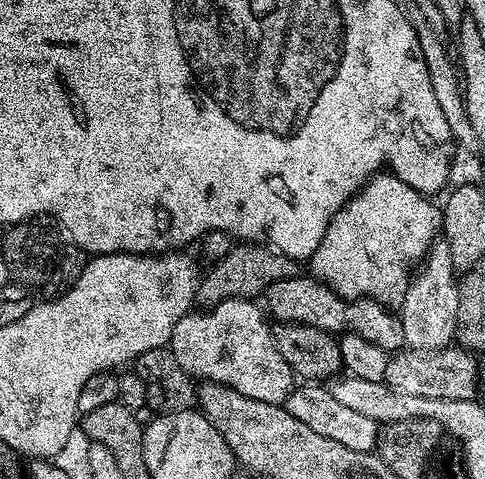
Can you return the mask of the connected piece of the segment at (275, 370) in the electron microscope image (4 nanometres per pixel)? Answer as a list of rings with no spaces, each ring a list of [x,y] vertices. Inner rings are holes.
[[[229,299],[209,309],[191,310],[189,315],[176,321],[176,329],[172,329],[168,346],[176,361],[180,361],[182,368],[195,380],[219,383],[231,387],[244,397],[282,405],[285,404],[291,391],[295,390],[296,374],[281,357],[274,343],[271,324],[266,324],[267,316],[263,308],[259,304],[258,308],[256,304],[257,302],[248,299]]]

